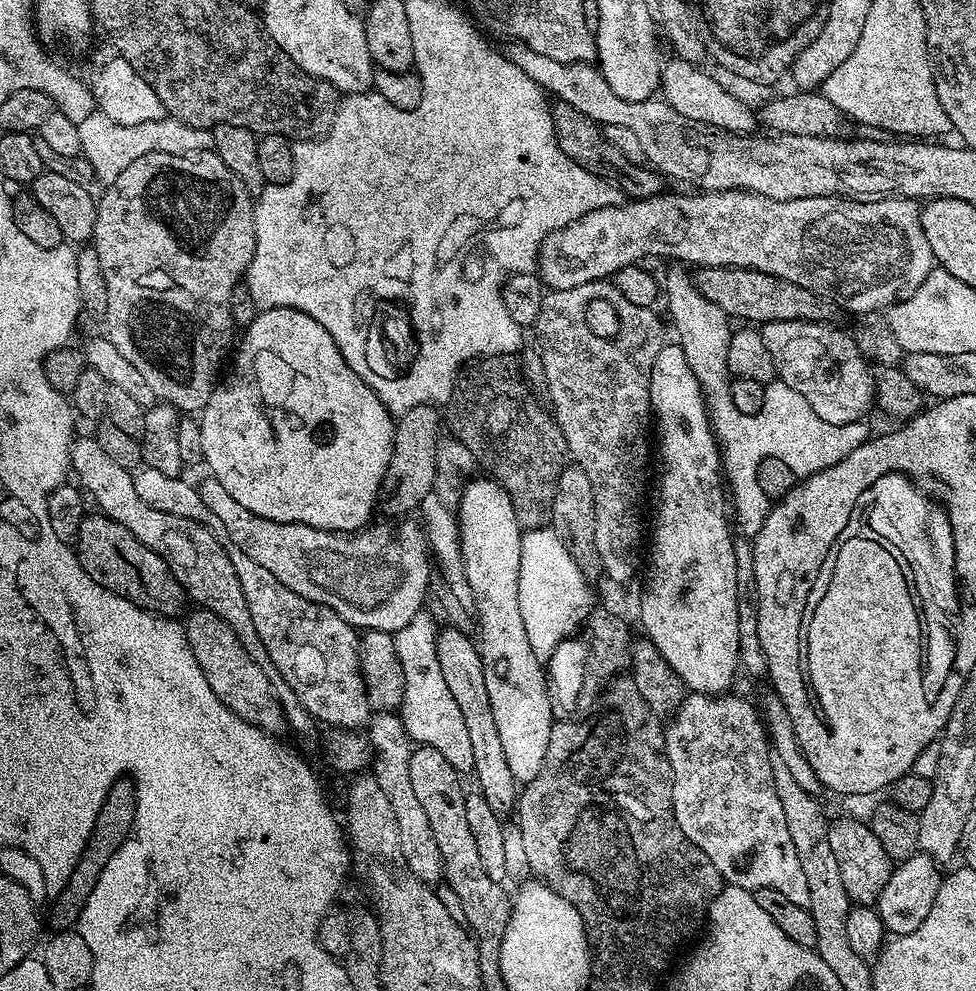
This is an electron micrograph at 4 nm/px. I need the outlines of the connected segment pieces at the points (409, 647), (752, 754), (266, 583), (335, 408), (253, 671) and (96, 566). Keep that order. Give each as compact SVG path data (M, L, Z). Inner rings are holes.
M422 610L402 626L398 634L400 665L404 675L404 701L400 704L398 715L404 722L408 739L425 748L438 750L450 766L461 774L472 768L470 734L466 734L466 722L462 722L462 710L450 695L446 681L442 679L442 666L438 666L436 638L438 623L428 610Z
M692 694L681 703L664 730L664 749L672 771L672 801L682 834L718 866L718 874L739 888L778 890L790 902L807 908L810 890L798 862L798 850L786 830L786 813L774 786L768 734L757 705L733 694Z
M144 466L135 473L134 490L154 510L166 510L166 514L178 514L178 518L190 518L198 522L226 550L234 565L234 574L242 584L246 606L250 606L250 618L254 618L254 630L270 654L270 662L282 674L282 678L294 690L300 705L315 721L322 720L336 730L356 730L367 725L370 719L368 692L364 689L364 675L360 672L360 642L357 629L343 620L333 608L310 602L294 590L286 590L270 570L258 566L254 558L246 558L238 546L230 542L226 526L204 505L199 487L187 484L180 476L167 476L162 470Z
M266 308L257 311L254 322L243 329L238 347L235 349L236 361L232 369L217 383L216 388L210 394L203 412L199 413L200 429L202 430L202 454L207 471L230 493L230 498L238 502L238 506L246 506L254 514L262 518L270 518L287 524L305 524L321 528L327 532L358 532L369 527L368 519L372 511L378 508L378 497L384 487L384 475L390 466L390 454L392 453L392 433L394 431L394 417L387 406L374 394L374 390L342 358L334 338L326 334L324 327L314 322L310 314L299 312L293 308Z
M197 607L196 612L187 613L188 620L184 624L184 633L194 650L194 658L198 658L198 666L202 666L202 674L206 674L206 682L210 682L210 690L225 706L238 718L255 724L257 728L263 728L265 732L280 734L286 728L286 717L276 692L270 686L270 678L246 654L246 646L238 642L238 634L226 626L218 614L214 614L209 608Z
M103 514L95 515L85 515L80 537L74 545L86 574L90 574L98 586L118 594L118 598L126 598L126 602L134 602L134 606L142 610L152 612L155 616L179 617L179 612L185 611L186 593L178 578L174 578L170 566L166 566L166 562L162 562L162 558L158 558L150 546L138 542L138 538L134 538L126 526Z

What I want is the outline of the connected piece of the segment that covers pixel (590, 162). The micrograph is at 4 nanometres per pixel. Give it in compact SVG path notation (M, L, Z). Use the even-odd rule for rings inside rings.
M556 102L550 108L552 114L552 129L556 132L558 146L571 158L575 164L582 166L590 174L601 176L609 184L615 184L625 197L632 200L648 200L652 196L661 195L665 191L665 181L661 173L644 164L631 164L626 154L621 154L606 139L601 125L595 120L586 118L582 110L574 110L574 106Z

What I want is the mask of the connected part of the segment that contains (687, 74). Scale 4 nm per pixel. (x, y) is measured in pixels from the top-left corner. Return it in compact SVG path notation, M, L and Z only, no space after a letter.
M665 59L660 69L660 92L669 106L685 121L696 126L719 128L721 132L752 134L757 131L758 116L751 112L732 92L727 92L714 77L683 59Z

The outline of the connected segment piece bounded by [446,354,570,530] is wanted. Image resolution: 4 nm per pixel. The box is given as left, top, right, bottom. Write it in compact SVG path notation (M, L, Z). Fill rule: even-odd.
M507 355L482 356L460 369L452 394L446 401L446 428L470 454L474 454L477 465L484 468L489 477L497 480L510 494L514 514L521 529L546 528L552 523L554 498L558 490L558 480L565 468L569 467L568 443L562 430L556 425L553 413L536 401L531 392L529 381L522 375L521 369L511 364Z

